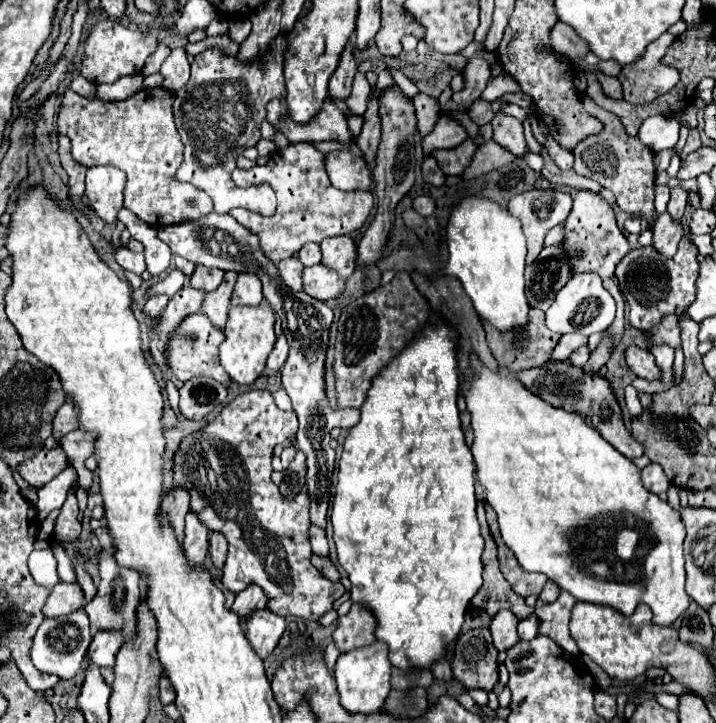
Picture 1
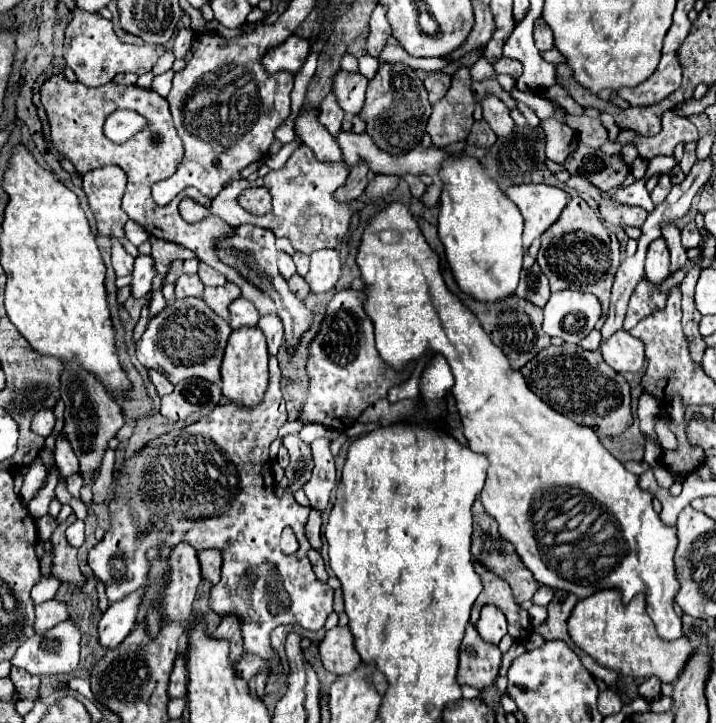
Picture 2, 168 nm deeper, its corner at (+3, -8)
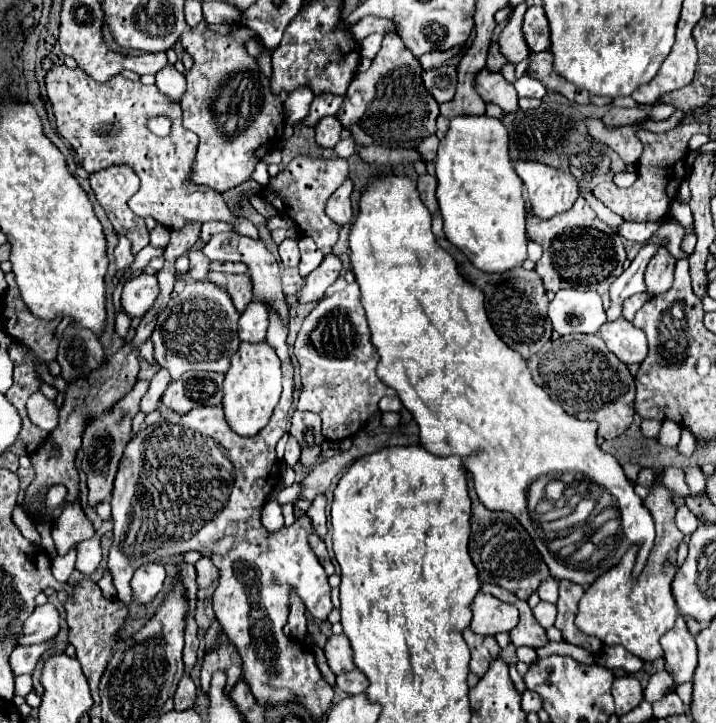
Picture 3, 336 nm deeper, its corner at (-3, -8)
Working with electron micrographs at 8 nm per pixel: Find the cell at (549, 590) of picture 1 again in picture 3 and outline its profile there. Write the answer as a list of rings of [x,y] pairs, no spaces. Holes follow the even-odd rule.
[[[547,577],[539,589],[537,589],[537,595],[541,597],[541,601],[549,601],[549,603],[555,604],[559,596],[559,581],[553,579],[553,577]]]

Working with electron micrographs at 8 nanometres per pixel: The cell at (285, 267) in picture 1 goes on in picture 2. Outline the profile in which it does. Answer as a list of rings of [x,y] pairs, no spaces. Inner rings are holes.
[[[281,251],[277,265],[279,265],[279,273],[281,273],[285,279],[289,279],[291,275],[295,275],[295,263],[293,263],[291,255],[287,255],[287,253]]]

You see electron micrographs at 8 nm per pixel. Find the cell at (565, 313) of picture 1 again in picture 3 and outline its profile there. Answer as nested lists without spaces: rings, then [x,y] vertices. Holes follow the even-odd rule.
[[[561,289],[549,305],[549,319],[559,335],[597,333],[605,323],[605,309],[595,291]]]

